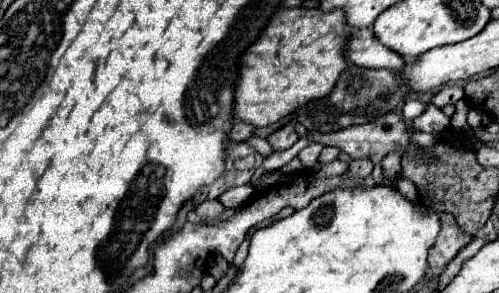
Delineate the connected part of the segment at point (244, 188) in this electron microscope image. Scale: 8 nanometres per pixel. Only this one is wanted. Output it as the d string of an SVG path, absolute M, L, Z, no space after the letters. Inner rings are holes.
M241 185L241 187L231 187L231 189L227 189L227 191L219 197L219 201L221 201L227 209L239 209L239 207L243 207L253 195L255 195L253 185Z

